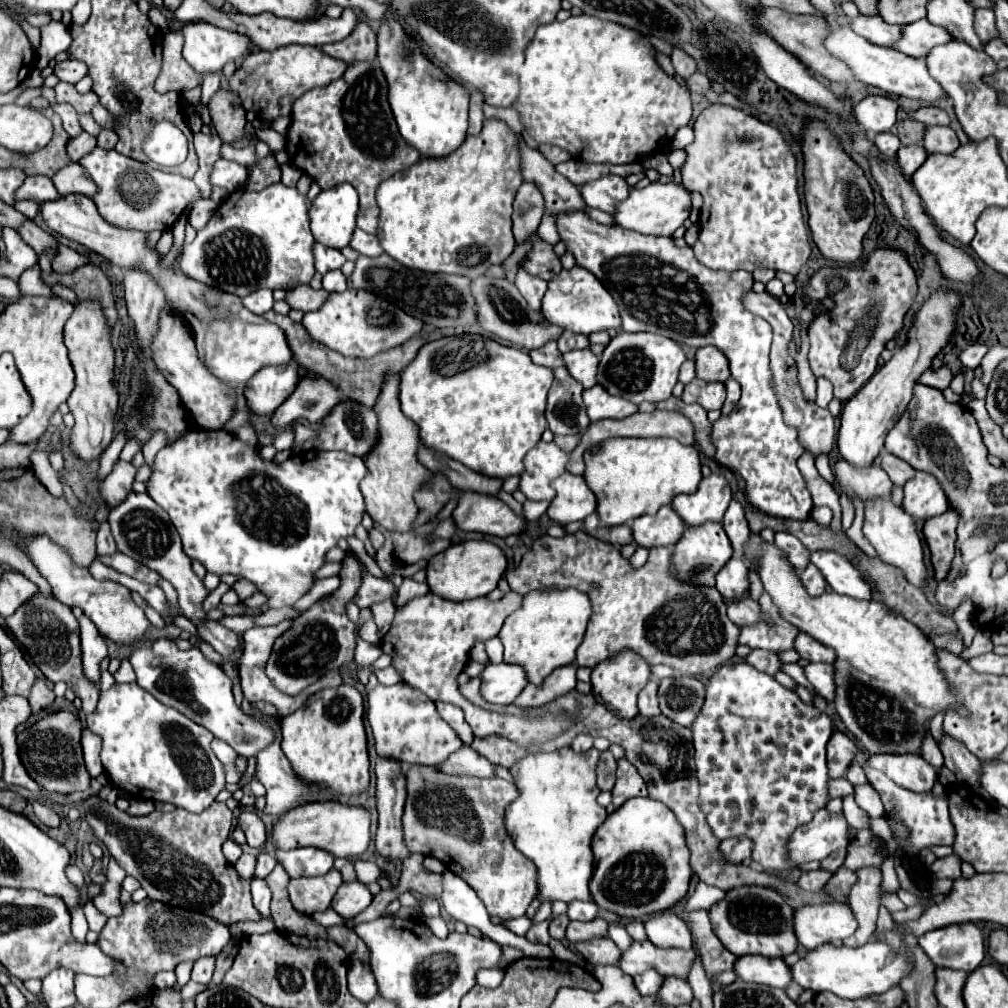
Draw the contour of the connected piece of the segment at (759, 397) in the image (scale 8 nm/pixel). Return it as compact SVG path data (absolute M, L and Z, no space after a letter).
M568 210L556 214L556 228L560 240L566 244L566 250L574 254L576 264L592 272L616 300L622 318L620 328L624 332L654 332L692 348L716 346L728 358L732 378L742 386L742 398L728 416L720 416L720 420L712 424L710 440L716 448L714 460L744 480L744 498L754 510L774 518L806 520L814 504L806 488L806 480L796 466L796 460L804 452L802 444L798 442L798 430L784 422L784 414L778 406L778 396L772 384L768 360L772 326L764 318L744 308L744 294L750 292L754 284L752 274L742 270L738 270L738 274L718 274L714 270L706 270L706 266L694 258L690 246L678 248L672 238L642 236L628 230L618 230L616 226L604 226L590 220L584 212Z

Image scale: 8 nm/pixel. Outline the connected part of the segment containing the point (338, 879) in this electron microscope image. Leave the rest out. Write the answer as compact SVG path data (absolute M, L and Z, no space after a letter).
M330 870L322 876L296 878L290 882L290 902L302 914L324 912L330 908L332 898L342 884L342 874L338 870Z

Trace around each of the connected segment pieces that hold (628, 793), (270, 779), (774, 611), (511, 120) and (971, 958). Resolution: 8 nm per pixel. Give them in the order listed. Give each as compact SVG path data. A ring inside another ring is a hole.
M624 758L618 760L618 770L616 770L616 786L612 790L612 804L622 806L626 800L634 796L648 796L646 784L642 776L636 772L636 768L626 762Z
M252 704L252 712L248 714L252 720L272 728L274 740L256 754L256 780L260 780L266 788L266 814L280 814L282 810L294 808L294 802L306 794L302 786L298 786L298 778L294 778L294 772L290 770L288 758L282 754L280 748L280 724L276 718L266 716Z
M768 592L760 596L758 604L764 618L752 626L742 626L738 644L746 644L750 648L762 648L770 652L792 648L798 628L780 616L778 606L772 602Z
M484 104L484 116L486 116L486 118L504 120L510 128L522 132L522 124L520 124L520 120L518 120L518 114L516 114L512 108L492 108L492 106Z
M954 924L926 932L918 944L934 966L972 972L986 956L986 940L976 924Z

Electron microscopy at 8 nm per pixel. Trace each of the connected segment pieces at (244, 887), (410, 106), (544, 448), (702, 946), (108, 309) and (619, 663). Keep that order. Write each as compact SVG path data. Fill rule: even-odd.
M90 796L84 806L86 806L84 818L92 826L94 834L106 844L108 852L126 870L126 874L140 882L140 886L148 892L150 900L200 912L224 926L230 926L240 920L258 920L258 912L252 906L252 898L250 898L250 880L240 880L232 864L222 854L222 844L230 836L232 820L234 820L234 814L228 810L226 804L214 802L210 808L206 808L206 812L200 814L192 814L182 808L176 808L170 814L156 810L146 818L130 818L124 812L120 812L116 806L110 806L108 802L102 802L100 798L94 796Z
M388 16L378 30L378 62L388 78L388 102L406 144L416 148L422 158L444 158L452 154L466 138L468 90L450 78L434 78L432 62L392 16Z
M538 442L524 458L524 472L520 476L520 490L528 500L552 500L552 480L566 472L570 454L554 442Z
M698 910L692 912L688 916L690 922L690 930L694 934L694 940L698 944L698 950L702 954L702 964L706 970L706 976L712 978L716 972L724 972L724 970L734 970L734 954L730 954L720 940L714 936L710 920L708 920L708 912L706 910Z
M86 264L86 266L76 268L74 274L52 272L52 274L46 274L46 284L48 286L56 286L56 284L68 286L70 290L74 290L74 294L78 298L96 296L98 300L104 300L104 314L110 320L110 324L114 326L118 314L116 314L116 306L114 306L112 284L100 268L96 268L92 264Z
M624 648L616 656L596 664L592 672L594 672L592 674L594 696L602 698L610 706L610 710L614 714L618 714L620 718L628 718L628 720L634 718L638 714L638 704L636 704L638 692L652 680L650 664L638 652L634 652L632 648Z

